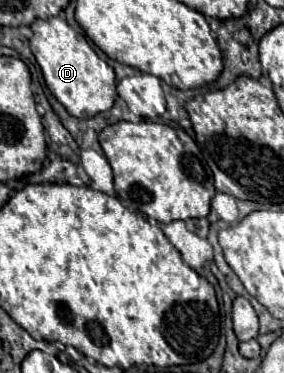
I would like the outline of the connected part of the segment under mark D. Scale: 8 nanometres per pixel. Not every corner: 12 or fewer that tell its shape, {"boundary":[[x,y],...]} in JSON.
{"boundary":[[61,17],[31,25],[31,51],[75,117],[107,111],[115,71]]}

